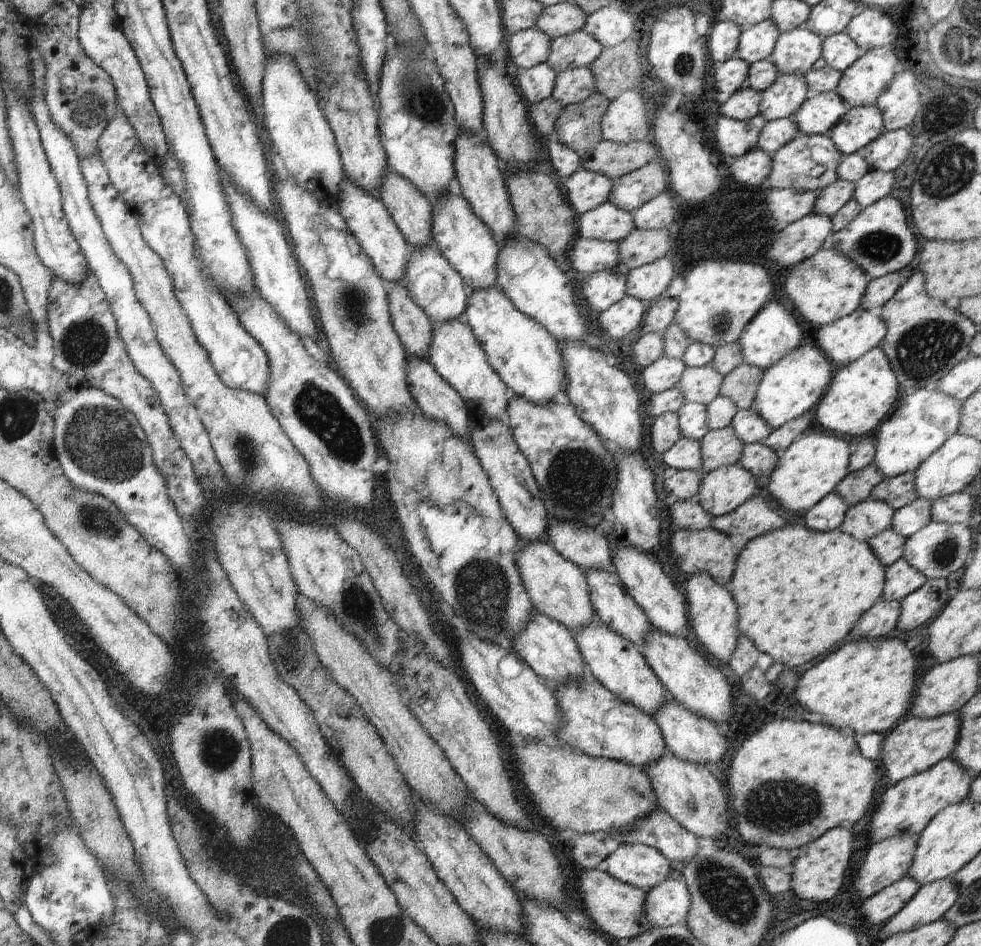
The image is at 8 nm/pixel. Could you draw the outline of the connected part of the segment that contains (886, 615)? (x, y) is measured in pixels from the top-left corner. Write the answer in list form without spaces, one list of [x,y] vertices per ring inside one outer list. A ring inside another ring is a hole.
[[[880,599],[872,608],[862,613],[853,624],[852,634],[866,640],[882,638],[895,628],[900,614],[899,601]]]

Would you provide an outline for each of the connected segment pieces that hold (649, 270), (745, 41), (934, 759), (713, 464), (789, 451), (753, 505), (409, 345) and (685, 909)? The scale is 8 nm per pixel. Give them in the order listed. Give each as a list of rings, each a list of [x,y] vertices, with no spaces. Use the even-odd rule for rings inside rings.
[[[668,256],[630,269],[626,283],[627,296],[642,302],[654,302],[662,296],[662,292],[668,288],[675,276],[674,266]]]
[[[771,18],[742,29],[739,45],[734,51],[733,58],[742,59],[749,65],[768,59],[780,33],[779,28]]]
[[[958,714],[940,715],[933,719],[918,719],[907,716],[892,730],[883,735],[880,762],[886,768],[888,786],[927,771],[938,762],[948,759],[955,749],[961,720]]]
[[[731,426],[718,430],[709,429],[700,442],[704,472],[721,466],[736,465],[745,445],[735,436]]]
[[[812,432],[801,434],[787,449],[780,452],[779,461],[767,486],[769,494],[788,512],[810,510],[829,492],[834,491],[838,483],[850,473],[848,463],[852,445],[837,435],[826,436]]]
[[[754,496],[733,510],[732,514],[726,516],[726,530],[709,526],[701,531],[680,529],[674,532],[670,538],[674,564],[688,577],[698,573],[708,573],[710,578],[713,578],[714,582],[720,586],[728,586],[733,575],[735,562],[747,542],[761,534],[781,529],[786,525],[786,520],[782,516],[778,516],[778,512],[772,510],[763,498]]]
[[[404,282],[386,286],[391,321],[408,356],[428,361],[433,320],[409,297]]]
[[[671,877],[645,893],[643,909],[656,927],[681,925],[692,906],[689,890],[682,879]]]

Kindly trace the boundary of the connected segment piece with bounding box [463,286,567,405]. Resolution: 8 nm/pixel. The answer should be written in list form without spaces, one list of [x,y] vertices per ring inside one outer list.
[[[494,286],[470,290],[463,319],[466,320],[479,344],[482,345],[492,368],[510,389],[510,394],[524,397],[537,405],[545,405],[548,401],[555,401],[556,392],[565,391],[567,372],[563,371],[563,356],[560,352],[562,344],[539,322],[515,307],[500,288]]]

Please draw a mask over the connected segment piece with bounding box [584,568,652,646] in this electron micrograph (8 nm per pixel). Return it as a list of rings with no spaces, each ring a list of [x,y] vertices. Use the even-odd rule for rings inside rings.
[[[600,568],[584,570],[586,582],[589,586],[589,597],[595,614],[616,633],[640,646],[645,641],[645,636],[652,630],[649,618],[641,606],[628,594],[616,572]]]

